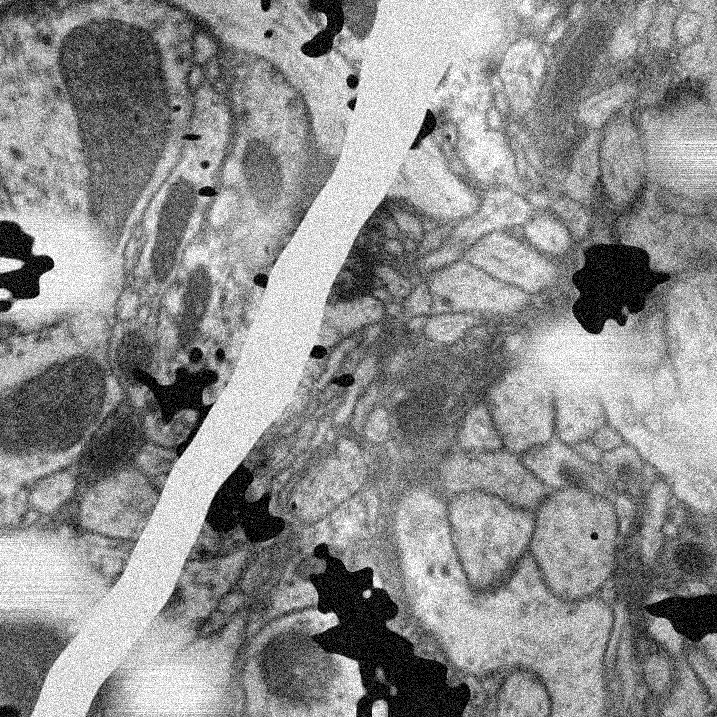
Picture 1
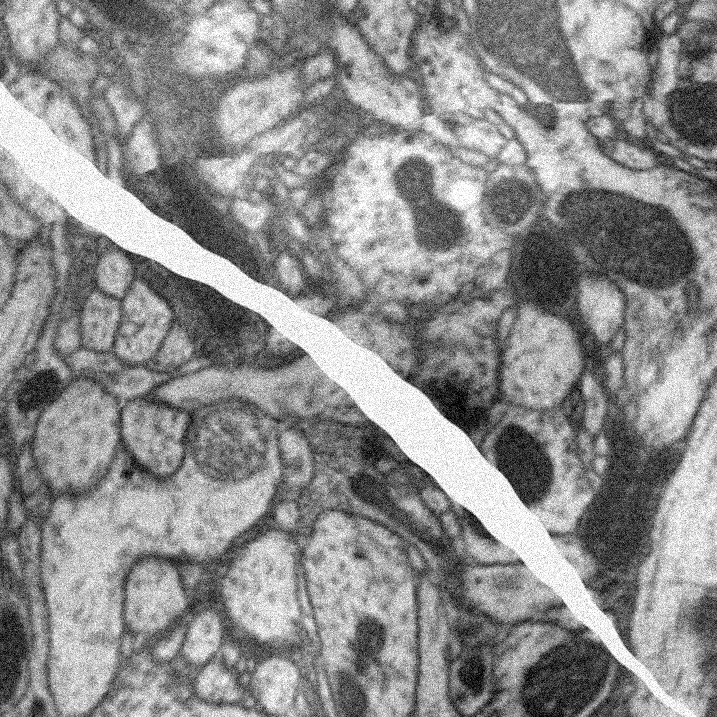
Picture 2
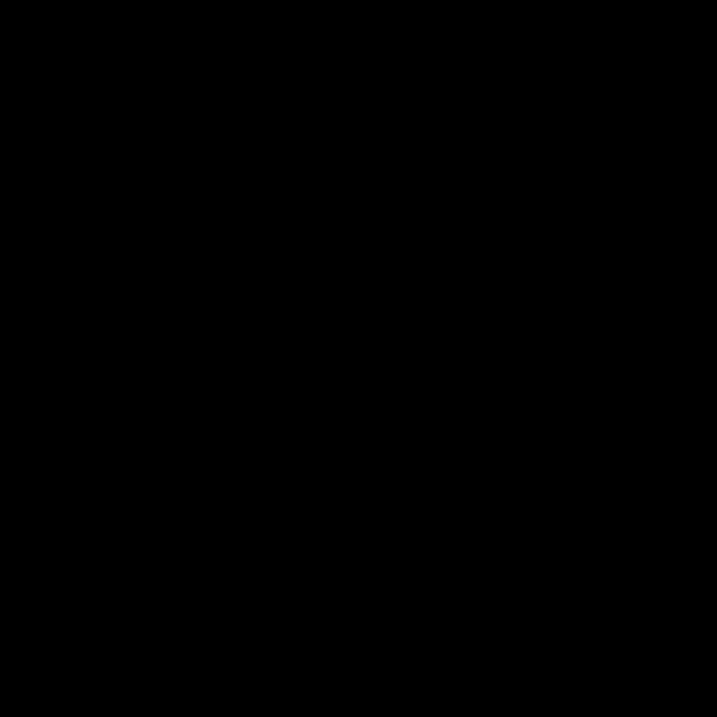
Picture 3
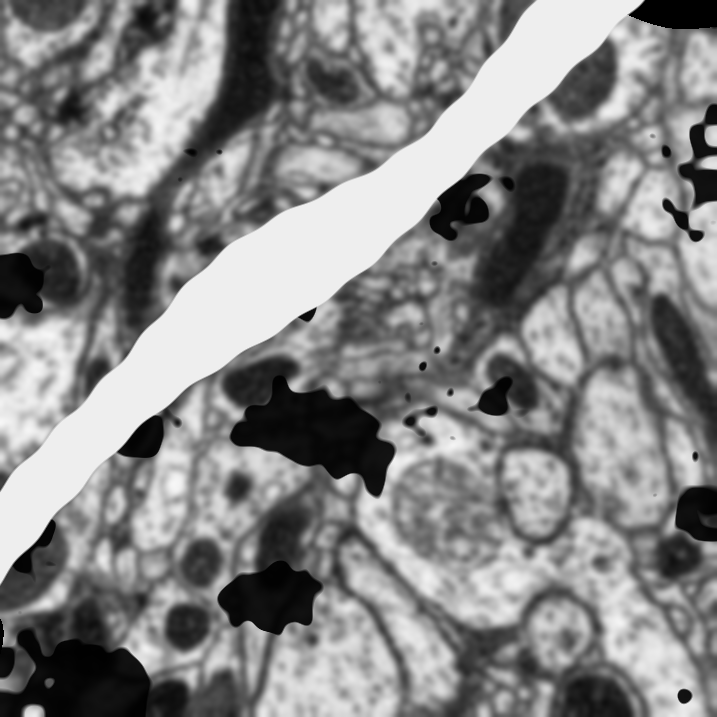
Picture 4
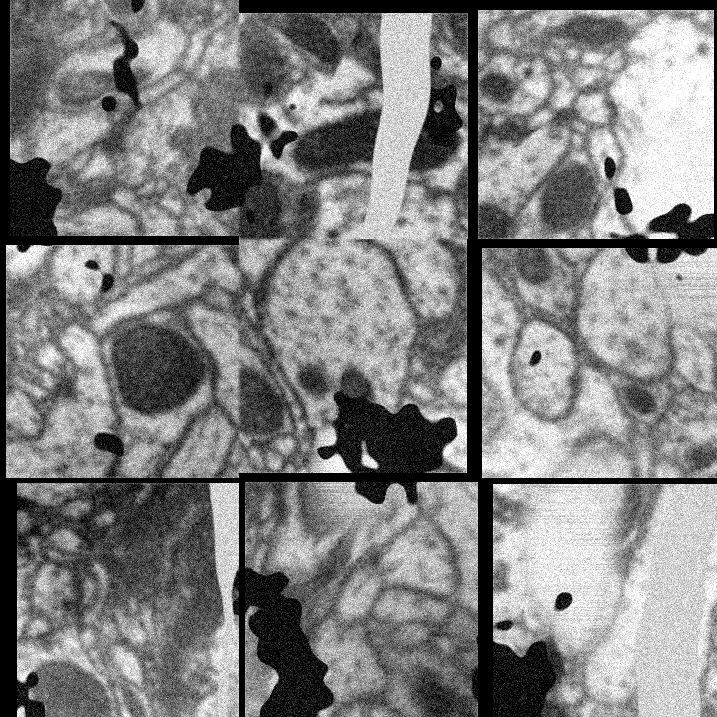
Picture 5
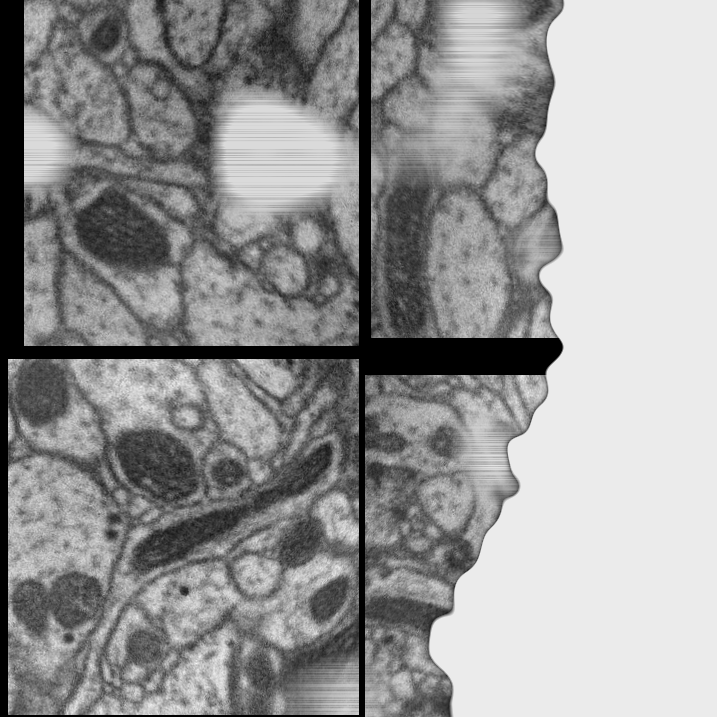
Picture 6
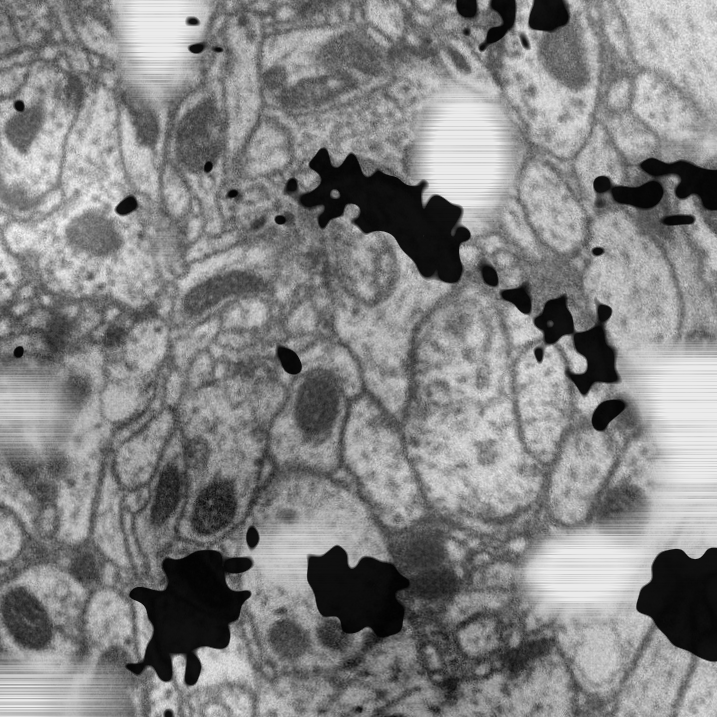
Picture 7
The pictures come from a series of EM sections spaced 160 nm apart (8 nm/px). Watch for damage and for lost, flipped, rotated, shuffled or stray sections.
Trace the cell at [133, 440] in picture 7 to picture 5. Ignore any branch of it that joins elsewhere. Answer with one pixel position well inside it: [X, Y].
[611, 677]

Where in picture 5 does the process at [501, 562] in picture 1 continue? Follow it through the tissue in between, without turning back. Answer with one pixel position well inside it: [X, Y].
[546, 355]

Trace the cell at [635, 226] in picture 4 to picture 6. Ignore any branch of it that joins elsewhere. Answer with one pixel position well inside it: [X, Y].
[392, 54]

